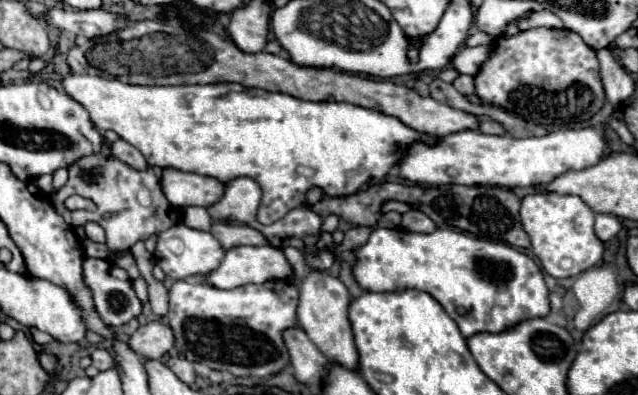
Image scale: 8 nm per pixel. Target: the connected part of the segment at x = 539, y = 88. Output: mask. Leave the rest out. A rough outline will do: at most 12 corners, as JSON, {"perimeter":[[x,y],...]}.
{"perimeter":[[579,34],[495,38],[475,74],[485,104],[541,126],[605,104]]}

